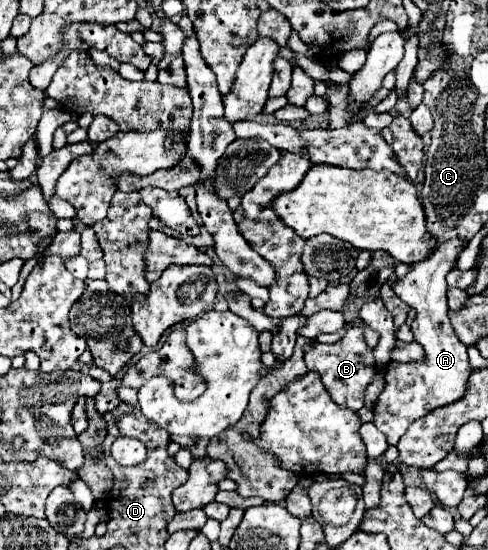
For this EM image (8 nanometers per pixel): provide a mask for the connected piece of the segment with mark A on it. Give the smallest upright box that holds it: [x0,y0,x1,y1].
[373,239,471,445]

